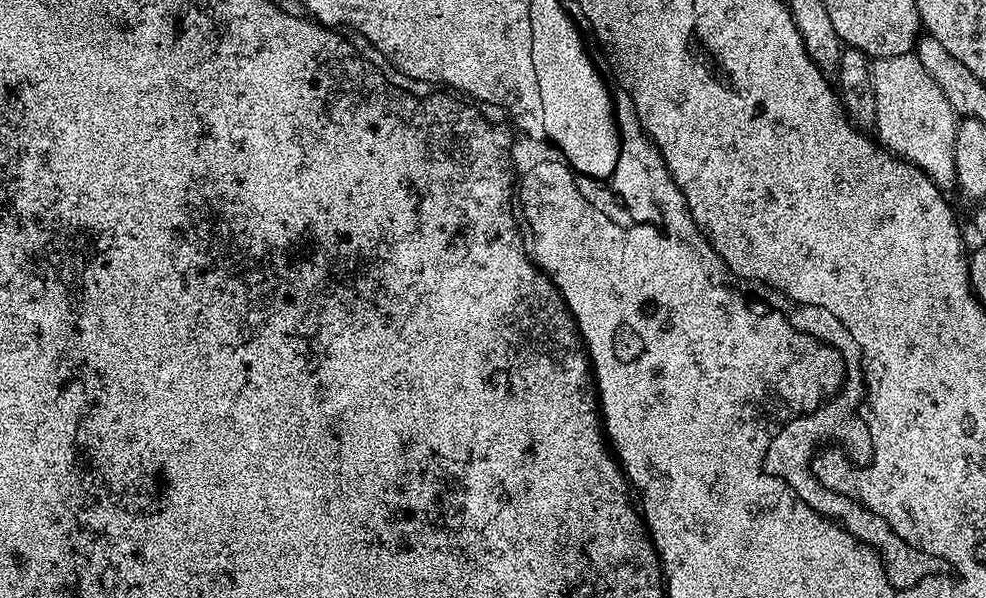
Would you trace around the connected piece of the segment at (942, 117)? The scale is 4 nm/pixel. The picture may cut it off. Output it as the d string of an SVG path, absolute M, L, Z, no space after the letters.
M914 54L876 60L871 65L871 73L877 98L874 132L879 143L893 156L907 160L926 175L936 172L940 176L940 124L955 124L958 117L950 102L946 102L946 94L938 90L938 82L926 74Z

